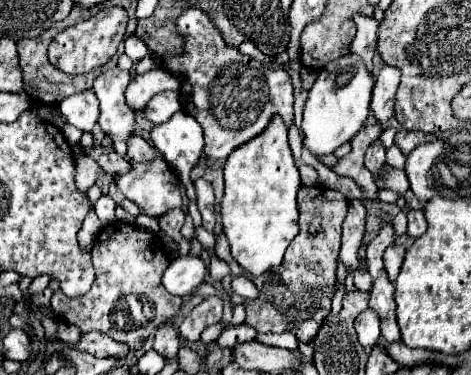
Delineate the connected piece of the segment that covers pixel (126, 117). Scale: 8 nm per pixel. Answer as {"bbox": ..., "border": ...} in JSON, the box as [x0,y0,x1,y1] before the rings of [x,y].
{"bbox":[94,67,134,161],"border":[[[118,67],[104,71],[94,81],[94,93],[100,99],[100,127],[112,139],[114,149],[124,159],[132,161],[126,153],[126,139],[134,131],[134,111],[124,101],[124,91],[130,83],[130,71]]]}

